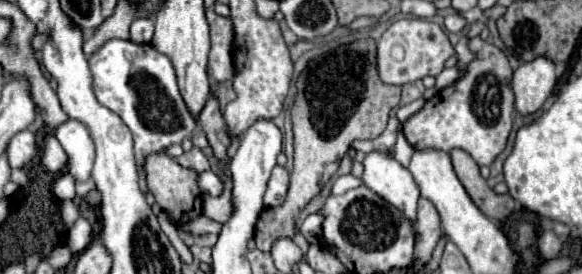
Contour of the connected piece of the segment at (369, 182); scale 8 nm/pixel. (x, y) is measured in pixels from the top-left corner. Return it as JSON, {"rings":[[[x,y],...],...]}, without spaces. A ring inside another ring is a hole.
{"rings":[[[371,152],[365,156],[363,182],[385,202],[399,208],[403,216],[415,226],[419,188],[409,170],[385,152]]]}

